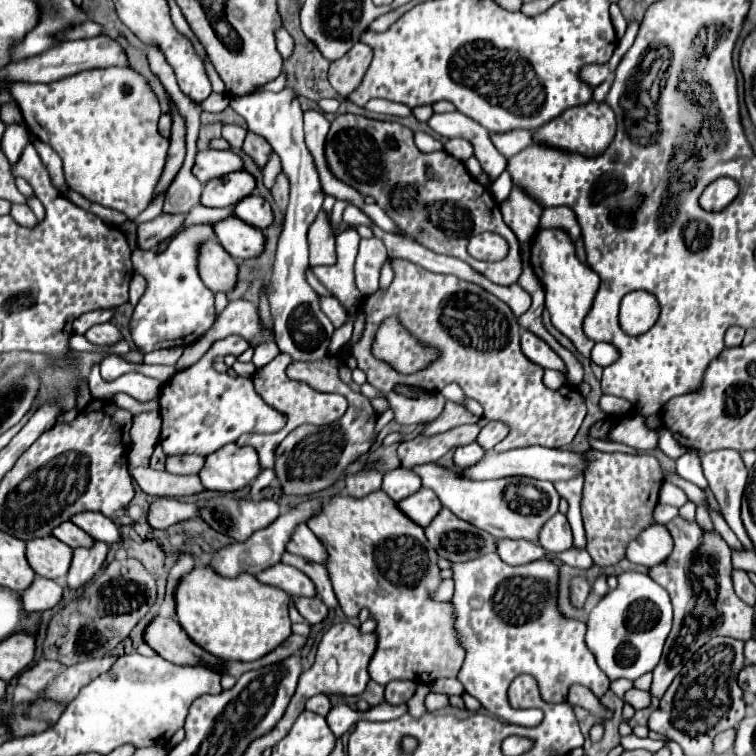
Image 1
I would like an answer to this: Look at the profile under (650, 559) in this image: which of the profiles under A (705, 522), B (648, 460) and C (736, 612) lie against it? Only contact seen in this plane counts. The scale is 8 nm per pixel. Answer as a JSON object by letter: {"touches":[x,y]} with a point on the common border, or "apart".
{"A":"apart","B":{"touches":[635,539]},"C":{"touches":[672,547]}}

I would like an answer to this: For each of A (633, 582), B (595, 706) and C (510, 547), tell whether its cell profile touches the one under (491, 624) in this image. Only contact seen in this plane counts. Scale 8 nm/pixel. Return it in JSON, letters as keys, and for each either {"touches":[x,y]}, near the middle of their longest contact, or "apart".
{"A":{"touches":[593,653]},"B":{"touches":[582,685]},"C":{"touches":[517,565]}}

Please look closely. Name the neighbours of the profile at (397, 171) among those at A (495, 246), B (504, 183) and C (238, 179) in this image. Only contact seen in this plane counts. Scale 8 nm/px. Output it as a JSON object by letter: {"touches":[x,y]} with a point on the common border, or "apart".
{"A":{"touches":[488,261]},"B":{"touches":[492,195]},"C":"apart"}

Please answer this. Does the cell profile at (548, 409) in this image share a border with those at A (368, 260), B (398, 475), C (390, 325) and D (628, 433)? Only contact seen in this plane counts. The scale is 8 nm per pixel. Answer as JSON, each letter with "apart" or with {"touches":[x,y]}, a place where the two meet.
{"A":{"touches":[371,294]},"B":"apart","C":{"touches":[414,337]},"D":"apart"}

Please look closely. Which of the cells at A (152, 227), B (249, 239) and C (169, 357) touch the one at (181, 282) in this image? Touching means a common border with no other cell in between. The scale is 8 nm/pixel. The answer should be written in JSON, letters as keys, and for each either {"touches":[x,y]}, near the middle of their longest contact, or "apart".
{"A":{"touches":[145,249]},"B":{"touches":[213,231]},"C":{"touches":[164,348]}}

